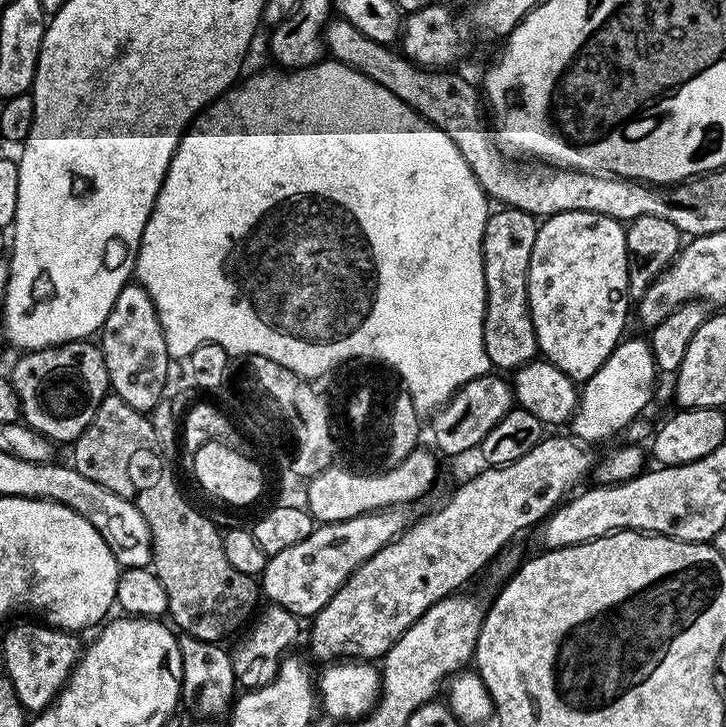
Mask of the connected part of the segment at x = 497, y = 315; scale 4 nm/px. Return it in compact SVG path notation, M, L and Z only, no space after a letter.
M504 206L496 211L489 215L484 231L486 310L482 338L489 365L493 369L515 370L523 368L538 356L534 322L528 305L530 250L534 250L538 220L537 217L517 208Z

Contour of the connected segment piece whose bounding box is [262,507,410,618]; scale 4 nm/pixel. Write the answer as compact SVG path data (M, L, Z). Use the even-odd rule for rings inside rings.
M403 507L386 508L383 512L362 514L358 518L346 518L346 522L320 524L311 534L302 538L298 546L289 546L282 554L268 558L262 573L262 592L271 603L290 611L297 618L311 618L338 594L338 590L366 562L382 550L408 527L410 517ZM264 580L264 584L263 584Z

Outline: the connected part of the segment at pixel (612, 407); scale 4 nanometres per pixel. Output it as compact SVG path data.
M628 339L617 344L607 362L581 387L576 412L570 421L571 433L579 440L593 442L625 431L629 424L641 417L640 412L652 396L658 369L651 343L647 339Z

